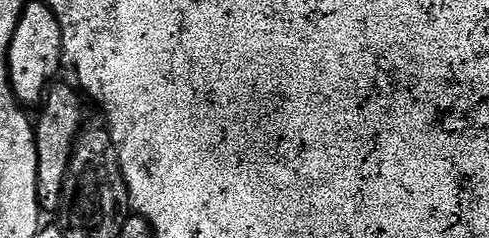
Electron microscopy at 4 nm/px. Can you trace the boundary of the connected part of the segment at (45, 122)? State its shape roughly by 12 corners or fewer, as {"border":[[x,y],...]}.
{"border":[[47,90],[34,133],[38,205],[59,210],[83,96]]}

